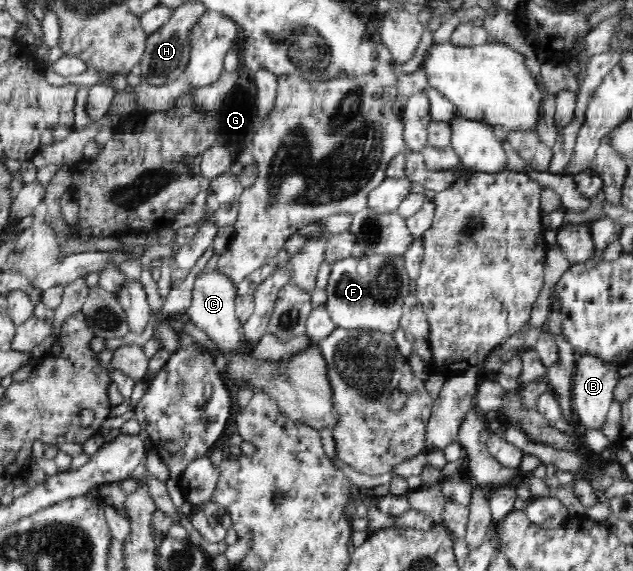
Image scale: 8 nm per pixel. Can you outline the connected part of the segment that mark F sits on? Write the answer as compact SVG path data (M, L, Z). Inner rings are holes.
M363 255L362 258L349 256L339 259L331 266L331 276L327 285L327 303L323 307L337 328L353 330L381 331L391 335L399 329L405 297L408 297L410 278L403 255L401 257Z

